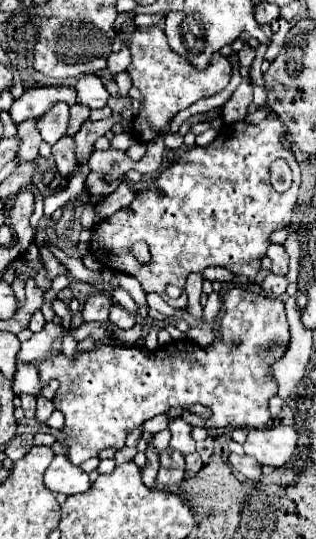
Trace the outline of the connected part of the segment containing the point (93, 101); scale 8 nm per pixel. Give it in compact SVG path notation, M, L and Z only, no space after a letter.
M97 75L79 77L77 83L73 85L73 89L77 91L77 103L79 105L87 105L89 109L99 109L99 107L107 105L109 93Z

